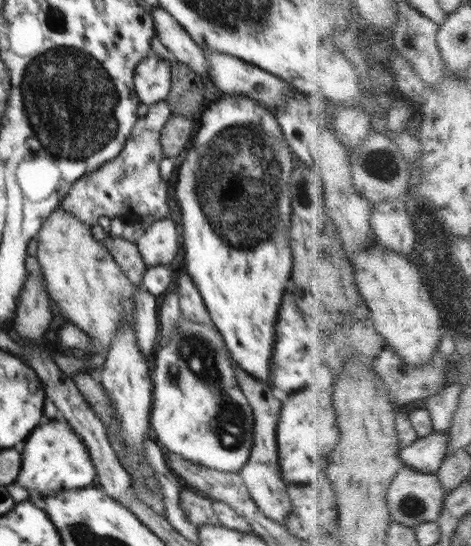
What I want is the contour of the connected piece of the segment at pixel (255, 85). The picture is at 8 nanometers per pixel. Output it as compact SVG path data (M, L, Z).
M209 48L204 49L204 54L209 66L208 75L212 82L224 94L246 95L247 97L258 101L261 105L267 106L271 111L275 111L279 106L282 106L284 99L295 90L293 86L279 76L273 75L256 65L247 63L232 55Z

